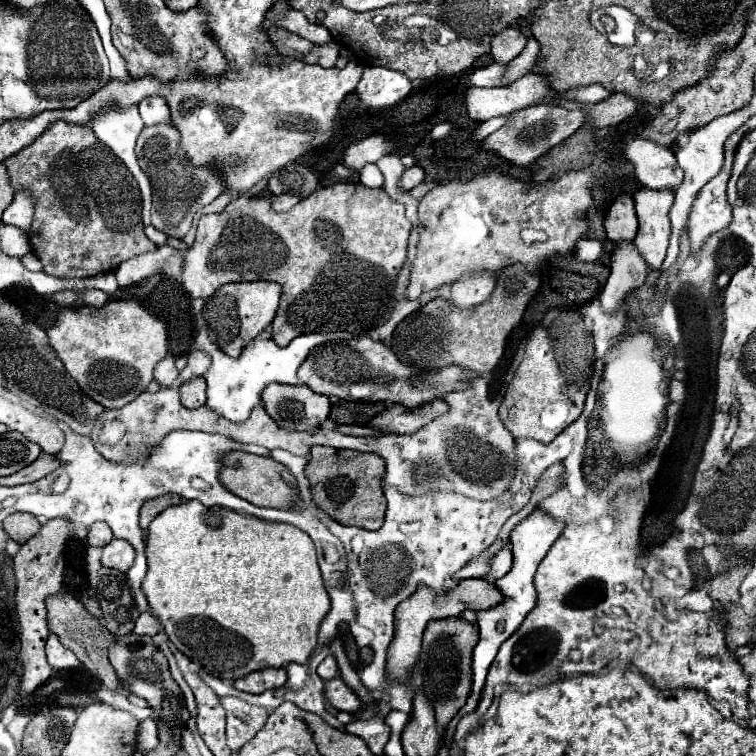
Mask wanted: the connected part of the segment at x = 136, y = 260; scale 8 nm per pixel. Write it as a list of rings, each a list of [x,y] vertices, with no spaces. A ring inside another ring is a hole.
[[[165,245],[165,247],[157,247],[157,251],[153,251],[153,253],[143,253],[143,255],[137,255],[133,259],[123,261],[115,271],[119,285],[129,287],[133,283],[139,283],[145,277],[159,273],[163,261],[167,261],[175,253],[179,253],[179,251]]]

